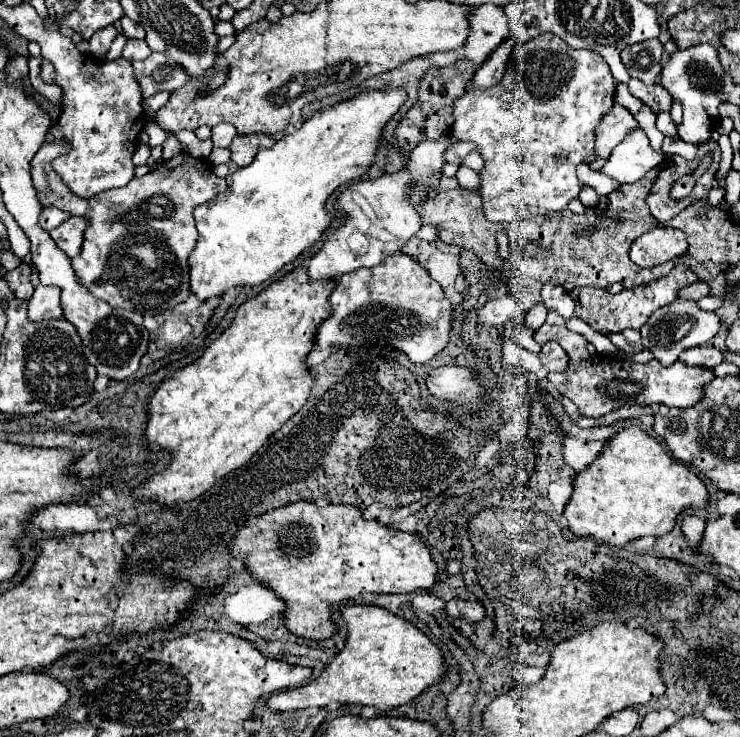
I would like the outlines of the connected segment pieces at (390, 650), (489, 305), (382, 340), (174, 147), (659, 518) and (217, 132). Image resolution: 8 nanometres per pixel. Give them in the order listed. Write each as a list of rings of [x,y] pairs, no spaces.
[[[351,605],[339,609],[345,627],[345,647],[309,685],[269,695],[265,707],[271,711],[297,711],[325,707],[327,703],[371,705],[379,711],[399,707],[417,697],[423,689],[437,683],[443,673],[443,657],[431,639],[409,621],[375,605]]]
[[[505,295],[499,299],[489,299],[483,309],[479,311],[479,327],[497,327],[505,325],[507,319],[513,319],[513,313],[517,311],[517,303],[513,295]]]
[[[399,251],[389,255],[383,263],[371,269],[357,269],[339,277],[337,287],[329,295],[333,313],[315,331],[317,347],[341,347],[345,351],[367,349],[367,347],[391,347],[409,357],[413,363],[427,363],[449,343],[453,303],[445,295],[443,287],[407,253]]]
[[[167,133],[167,139],[163,143],[163,159],[171,159],[179,153],[181,153],[181,143],[177,141],[177,137],[173,133]]]
[[[625,427],[617,431],[607,443],[603,453],[583,471],[573,477],[573,495],[565,505],[563,517],[569,521],[569,529],[577,537],[593,537],[615,547],[623,547],[629,541],[643,535],[665,535],[673,529],[675,517],[687,509],[703,509],[709,503],[705,483],[683,463],[667,455],[655,437],[647,435],[639,427]]]
[[[219,123],[213,127],[213,135],[211,135],[211,141],[215,147],[229,147],[231,141],[235,139],[237,135],[237,129],[229,123]]]

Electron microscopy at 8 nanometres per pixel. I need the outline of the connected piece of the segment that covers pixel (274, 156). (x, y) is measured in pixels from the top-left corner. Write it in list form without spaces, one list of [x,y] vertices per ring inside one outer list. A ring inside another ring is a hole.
[[[401,89],[363,91],[349,101],[315,113],[297,131],[279,139],[273,147],[259,149],[251,165],[231,173],[227,191],[203,205],[197,205],[193,211],[199,239],[193,253],[189,255],[191,293],[197,295],[201,303],[205,303],[207,299],[219,297],[233,287],[261,285],[283,265],[291,263],[297,255],[311,247],[331,223],[331,217],[325,211],[325,201],[337,187],[347,185],[349,181],[367,173],[369,165],[373,163],[383,125],[393,113],[397,113],[405,99],[407,93]]]

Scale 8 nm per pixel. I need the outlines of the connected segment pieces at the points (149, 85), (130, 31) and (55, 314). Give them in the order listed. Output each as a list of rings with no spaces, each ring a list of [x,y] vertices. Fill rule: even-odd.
[[[151,53],[143,61],[131,63],[135,69],[135,79],[141,87],[143,99],[159,93],[159,91],[175,91],[187,83],[187,75],[183,75],[181,67],[175,67],[165,55]]]
[[[121,17],[121,27],[123,27],[123,33],[127,37],[135,37],[135,39],[143,39],[145,37],[143,27],[139,27],[137,23],[133,23],[129,17]]]
[[[57,286],[35,287],[35,293],[29,299],[29,319],[43,321],[43,319],[63,318],[60,294],[61,290]]]

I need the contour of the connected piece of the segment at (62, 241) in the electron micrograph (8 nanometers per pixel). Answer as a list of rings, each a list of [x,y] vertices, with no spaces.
[[[69,217],[57,229],[51,231],[51,237],[61,251],[65,251],[69,257],[75,257],[81,251],[85,227],[87,227],[85,217]]]

